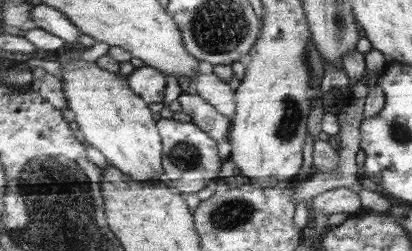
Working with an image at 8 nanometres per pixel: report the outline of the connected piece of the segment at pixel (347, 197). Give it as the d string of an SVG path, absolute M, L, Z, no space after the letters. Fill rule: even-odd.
M345 187L328 190L308 202L310 214L323 212L328 216L339 213L357 214L362 206L358 192Z

